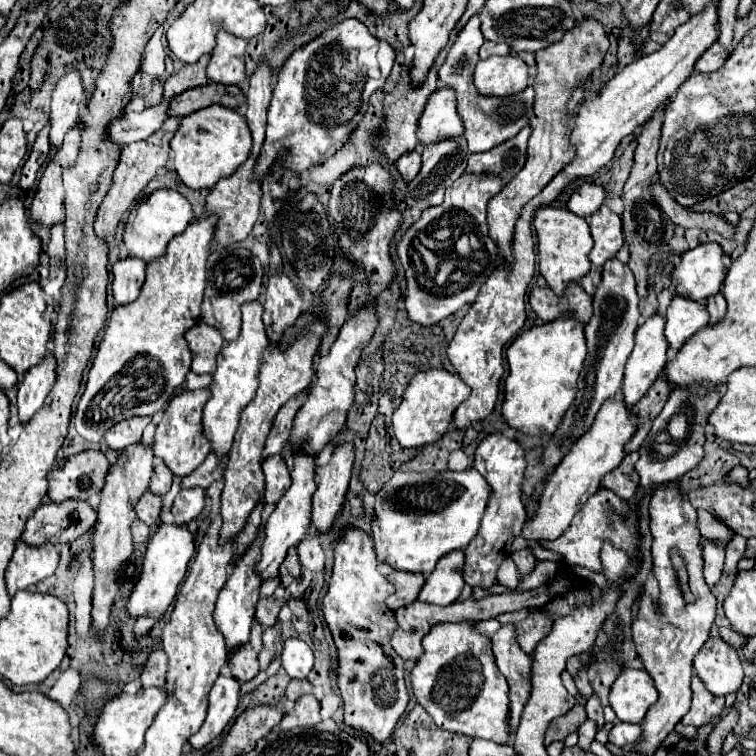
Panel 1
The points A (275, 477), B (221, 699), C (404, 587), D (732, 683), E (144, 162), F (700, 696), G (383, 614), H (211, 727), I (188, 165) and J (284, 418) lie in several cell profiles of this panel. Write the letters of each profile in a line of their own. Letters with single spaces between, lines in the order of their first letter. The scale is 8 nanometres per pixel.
A
B H
C
D
E
F
G
I
J

